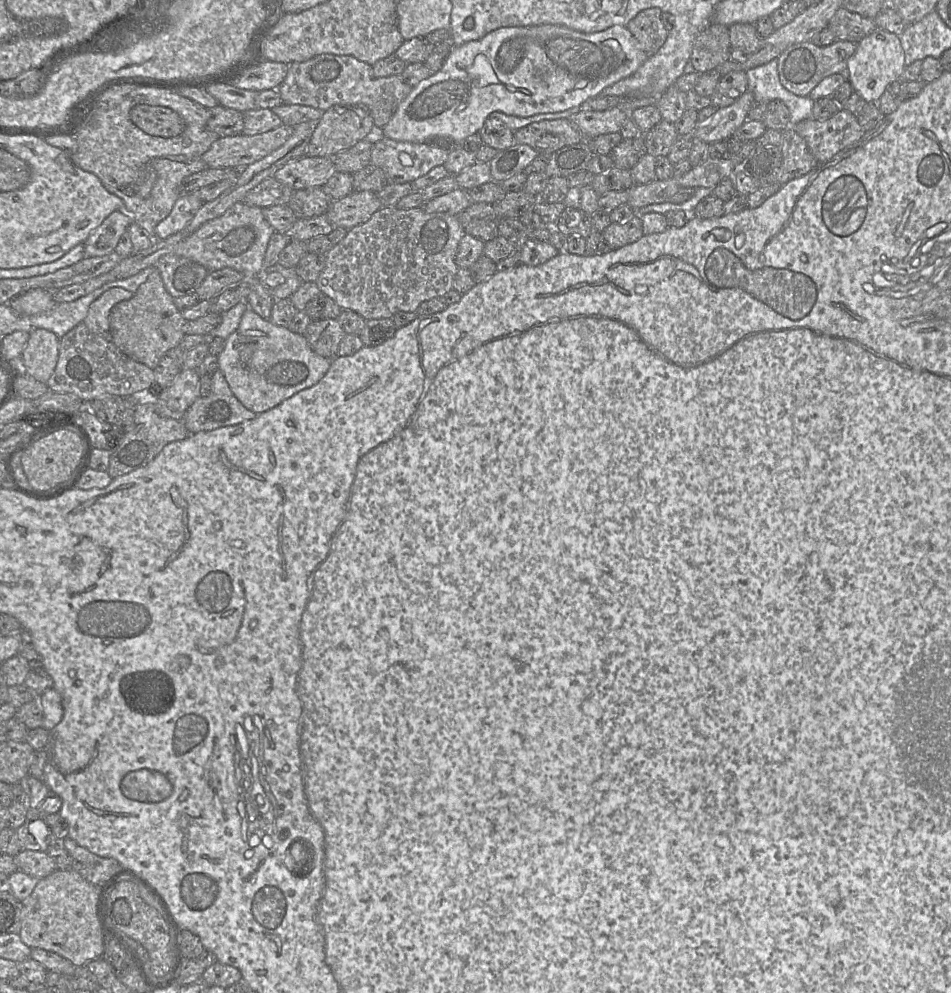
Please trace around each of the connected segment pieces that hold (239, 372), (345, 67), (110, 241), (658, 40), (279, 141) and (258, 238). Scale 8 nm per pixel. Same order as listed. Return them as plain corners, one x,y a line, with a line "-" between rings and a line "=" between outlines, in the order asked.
250,308
243,314
238,328
226,339
218,362
233,394
257,415
316,385
331,366
331,360
315,353
303,335
262,319
=
321,54
304,62
289,64
287,75
277,88
283,101
282,104
310,106
323,112
333,106
354,107
365,110
371,115
376,130
382,130
390,121
398,106
412,89
413,87
402,80
401,75
375,78
372,75
371,65
359,61
353,56
333,54
=
120,210
111,213
84,243
84,258
101,257
114,252
120,237
132,220
=
658,7
640,11
626,27
648,56
660,49
669,32
662,22
662,11
=
282,124
253,136
221,137
203,154
202,159
208,168
242,170
281,147
292,133
293,127
=
237,202
223,215
203,224
196,232
180,242
173,253
191,259
209,272
232,268
244,275
245,279
262,278
263,261
271,236
275,230
265,220
262,208

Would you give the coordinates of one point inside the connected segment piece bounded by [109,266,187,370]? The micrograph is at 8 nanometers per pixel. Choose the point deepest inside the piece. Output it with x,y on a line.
145,327

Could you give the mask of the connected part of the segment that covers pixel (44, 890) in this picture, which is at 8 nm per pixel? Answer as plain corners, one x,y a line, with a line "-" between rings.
56,869
40,879
30,896
22,901
19,936
30,948
52,951
75,966
101,959
103,934
96,914
97,886
73,869

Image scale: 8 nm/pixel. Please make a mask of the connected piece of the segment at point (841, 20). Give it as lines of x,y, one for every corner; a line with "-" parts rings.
844,7
839,8
830,19
828,28
837,40
858,43
877,29
874,19
863,17

